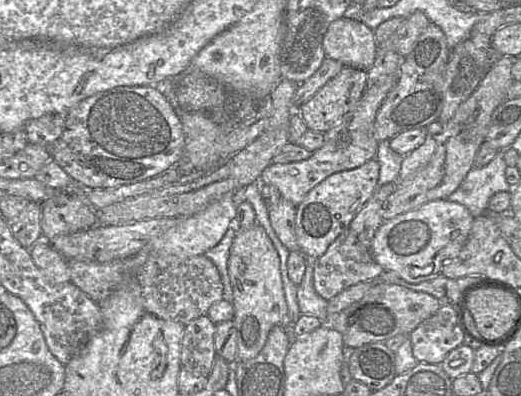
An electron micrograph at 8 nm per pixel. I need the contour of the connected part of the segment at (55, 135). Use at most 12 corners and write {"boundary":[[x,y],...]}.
{"boundary":[[51,113],[24,126],[28,142],[51,148],[66,116]]}

